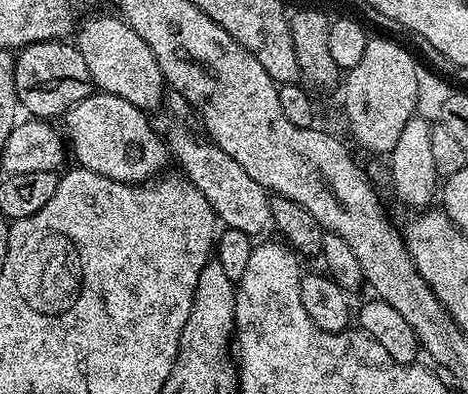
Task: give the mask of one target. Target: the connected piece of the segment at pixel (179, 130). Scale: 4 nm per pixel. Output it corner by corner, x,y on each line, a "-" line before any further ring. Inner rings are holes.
180,125
165,130
164,140
170,151
173,162
180,165
179,169
186,179
193,183
198,191
213,207
217,220
225,227
244,231
251,237
268,237
275,232
275,220
272,217
270,195
260,187
256,179
252,179
241,167
240,163
230,155
221,151
220,147
196,136

